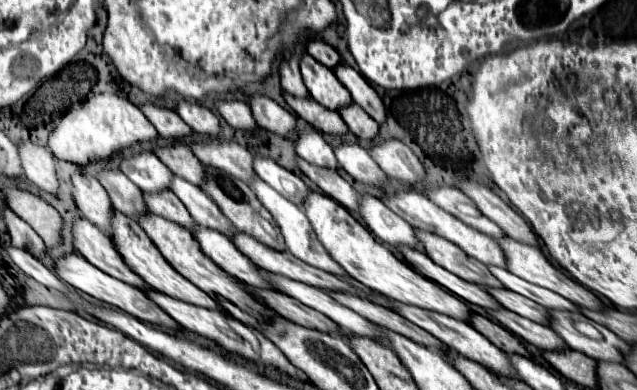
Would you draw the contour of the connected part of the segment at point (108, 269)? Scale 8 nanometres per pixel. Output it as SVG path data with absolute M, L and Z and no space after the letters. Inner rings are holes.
M78 217L74 221L74 243L76 249L98 269L102 269L104 273L130 283L134 287L142 287L148 291L154 291L152 285L148 285L140 275L136 275L122 259L122 255L116 251L114 243L110 237L106 237L104 231L98 231L98 227L94 227L88 219Z

